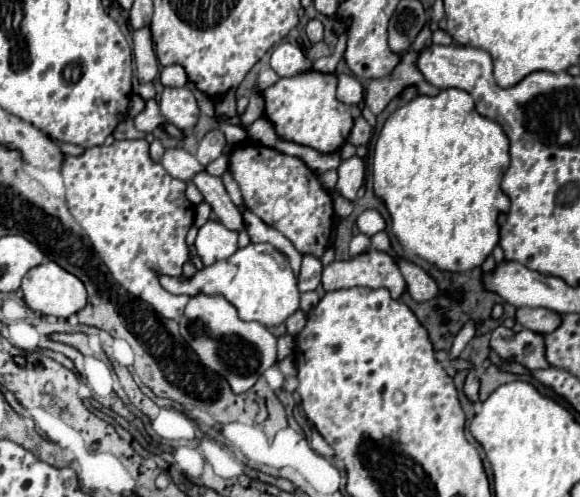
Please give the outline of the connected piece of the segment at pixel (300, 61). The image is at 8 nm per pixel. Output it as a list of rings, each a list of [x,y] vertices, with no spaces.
[[[281,43],[271,55],[271,67],[279,77],[297,77],[303,71],[311,69],[313,63],[299,45]]]

